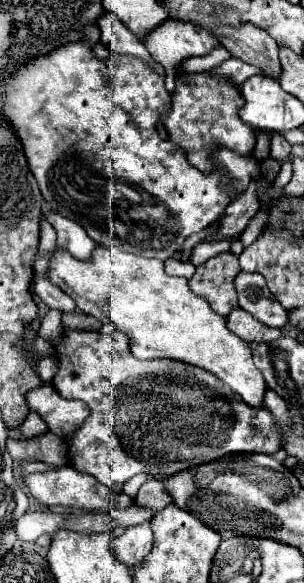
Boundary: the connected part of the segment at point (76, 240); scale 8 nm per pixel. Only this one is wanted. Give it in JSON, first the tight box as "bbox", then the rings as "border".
{"bbox":[46,211,96,259],"border":[[[48,211],[46,213],[46,221],[56,229],[58,233],[58,243],[56,247],[62,247],[66,251],[70,251],[76,259],[90,259],[96,243],[88,237],[88,233],[84,233],[82,225],[68,219],[68,217],[60,217],[60,213],[56,211]]]}

